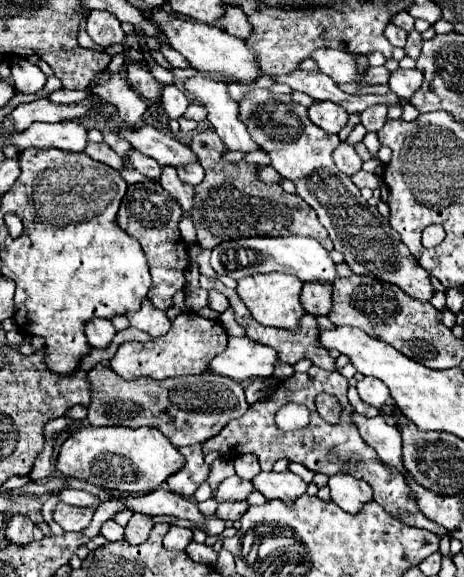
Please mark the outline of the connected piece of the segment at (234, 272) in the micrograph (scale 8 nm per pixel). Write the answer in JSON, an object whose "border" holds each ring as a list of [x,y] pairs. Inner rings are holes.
{"border":[[[279,236],[279,238],[239,238],[227,240],[211,250],[211,268],[217,274],[225,274],[229,278],[241,280],[245,276],[253,276],[257,272],[287,272],[297,276],[301,282],[311,280],[327,280],[333,282],[337,272],[335,264],[329,258],[329,252],[311,238],[305,236]]]}

